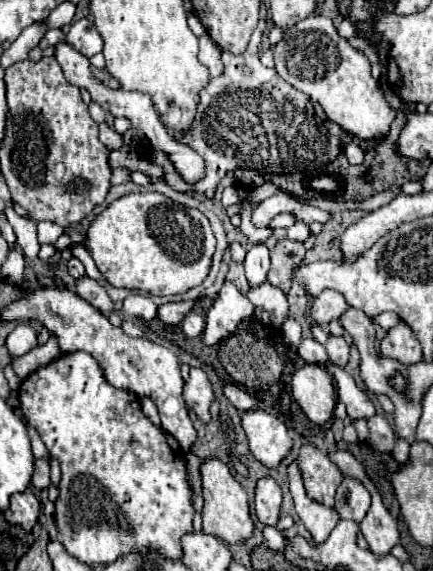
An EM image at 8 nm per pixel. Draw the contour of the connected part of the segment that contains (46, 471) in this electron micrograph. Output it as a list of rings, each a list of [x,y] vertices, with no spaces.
[[[36,460],[36,470],[32,476],[32,484],[36,488],[48,488],[50,486],[50,466],[48,460]]]

